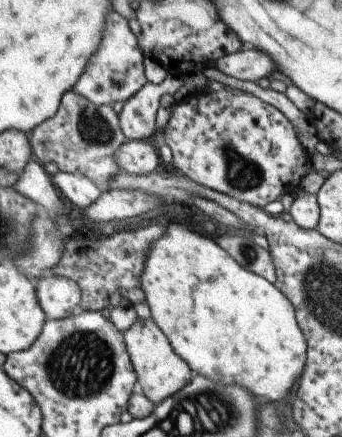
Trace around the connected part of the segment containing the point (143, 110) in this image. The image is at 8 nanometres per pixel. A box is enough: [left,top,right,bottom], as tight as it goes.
[117,74,183,140]

